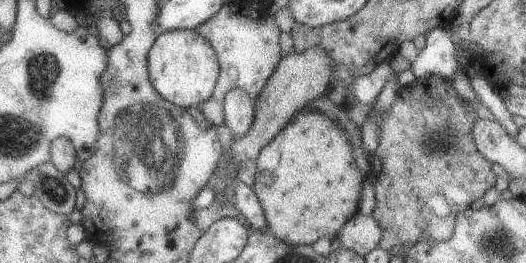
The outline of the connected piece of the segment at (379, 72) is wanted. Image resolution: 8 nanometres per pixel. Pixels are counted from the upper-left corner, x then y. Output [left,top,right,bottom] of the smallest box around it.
[349,58,394,104]

